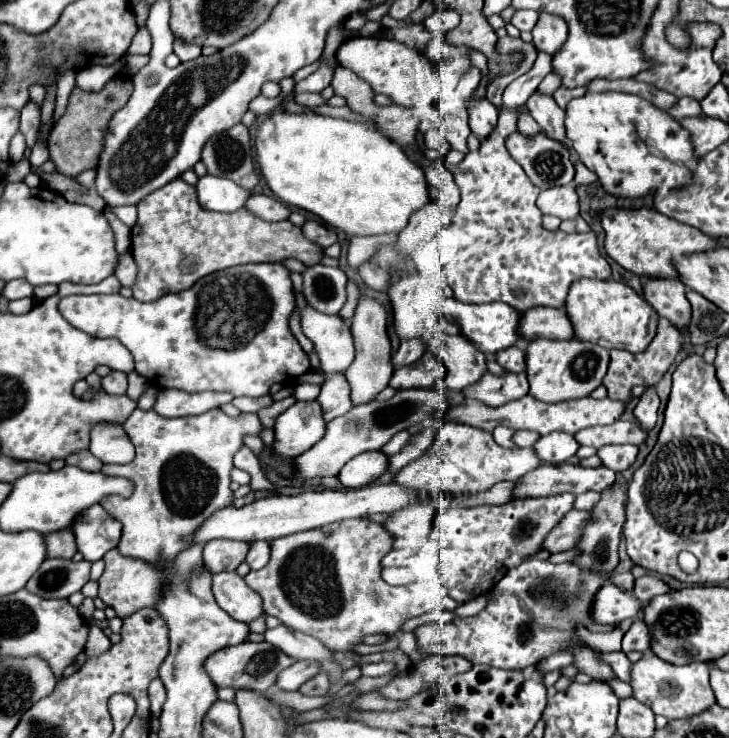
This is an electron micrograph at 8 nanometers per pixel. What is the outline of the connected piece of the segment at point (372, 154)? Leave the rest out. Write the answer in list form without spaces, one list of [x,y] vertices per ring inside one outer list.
[[[274,112],[258,128],[256,154],[262,176],[266,178],[270,190],[284,204],[320,216],[332,228],[338,228],[348,236],[372,236],[390,232],[398,234],[406,226],[408,218],[430,202],[430,188],[422,168],[410,162],[396,142],[358,122],[320,116],[312,112]]]

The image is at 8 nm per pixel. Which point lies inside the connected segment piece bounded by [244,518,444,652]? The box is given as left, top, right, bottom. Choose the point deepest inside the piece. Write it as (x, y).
(297, 585)

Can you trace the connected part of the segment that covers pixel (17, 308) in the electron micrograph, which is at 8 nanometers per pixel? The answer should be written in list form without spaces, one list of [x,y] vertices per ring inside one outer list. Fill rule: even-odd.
[[[32,298],[12,300],[12,302],[10,302],[10,312],[14,312],[14,314],[24,314],[24,312],[28,312],[32,306],[34,306],[34,300],[32,300]]]

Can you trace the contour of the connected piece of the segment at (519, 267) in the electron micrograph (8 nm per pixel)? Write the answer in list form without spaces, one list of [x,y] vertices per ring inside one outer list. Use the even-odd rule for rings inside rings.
[[[538,52],[538,60],[536,60],[536,64],[534,64],[534,68],[530,70],[530,72],[526,72],[524,76],[520,76],[520,78],[516,78],[506,90],[504,90],[504,110],[500,112],[500,118],[498,118],[498,128],[494,130],[494,136],[490,136],[490,140],[482,140],[482,144],[480,144],[480,150],[478,152],[468,152],[466,156],[464,156],[464,160],[460,162],[460,164],[456,164],[456,166],[452,166],[452,164],[448,164],[446,168],[452,172],[452,176],[454,176],[454,182],[458,184],[458,188],[460,188],[460,192],[462,192],[462,202],[458,204],[458,208],[456,208],[451,224],[449,226],[442,226],[438,232],[436,232],[436,236],[430,240],[430,242],[426,242],[426,244],[422,244],[414,255],[420,255],[421,257],[426,257],[427,261],[431,261],[421,267],[418,267],[418,274],[426,274],[426,276],[430,276],[430,278],[434,278],[438,284],[442,284],[442,294],[444,294],[444,300],[442,300],[442,308],[444,313],[444,308],[448,306],[448,302],[450,300],[460,300],[460,302],[468,302],[468,304],[482,304],[482,302],[496,302],[496,300],[502,300],[502,302],[506,302],[506,304],[510,304],[518,314],[522,314],[522,312],[526,312],[528,308],[534,308],[534,306],[552,306],[552,308],[562,308],[564,306],[564,300],[566,300],[566,294],[568,294],[568,288],[570,288],[570,284],[574,282],[574,280],[580,280],[580,278],[598,278],[598,280],[608,280],[610,278],[610,266],[608,266],[608,262],[606,262],[606,258],[600,254],[600,248],[598,248],[598,242],[596,242],[596,234],[594,232],[588,232],[588,234],[566,234],[566,232],[562,232],[562,230],[554,230],[554,232],[550,232],[550,230],[544,230],[542,228],[542,224],[540,224],[540,220],[542,220],[542,212],[536,208],[536,198],[538,198],[538,188],[534,186],[534,184],[530,184],[530,180],[528,180],[528,176],[524,174],[524,170],[520,168],[520,164],[516,162],[516,160],[512,160],[512,156],[508,154],[508,150],[504,148],[504,140],[506,140],[506,136],[508,134],[512,134],[514,130],[516,130],[516,116],[514,116],[514,108],[516,106],[522,106],[522,104],[526,104],[526,100],[530,98],[530,94],[532,92],[536,92],[536,88],[538,88],[538,84],[544,80],[544,76],[546,74],[550,74],[552,72],[552,56],[550,54],[546,54],[546,52]],[[447,290],[453,290],[452,297],[447,297]]]

